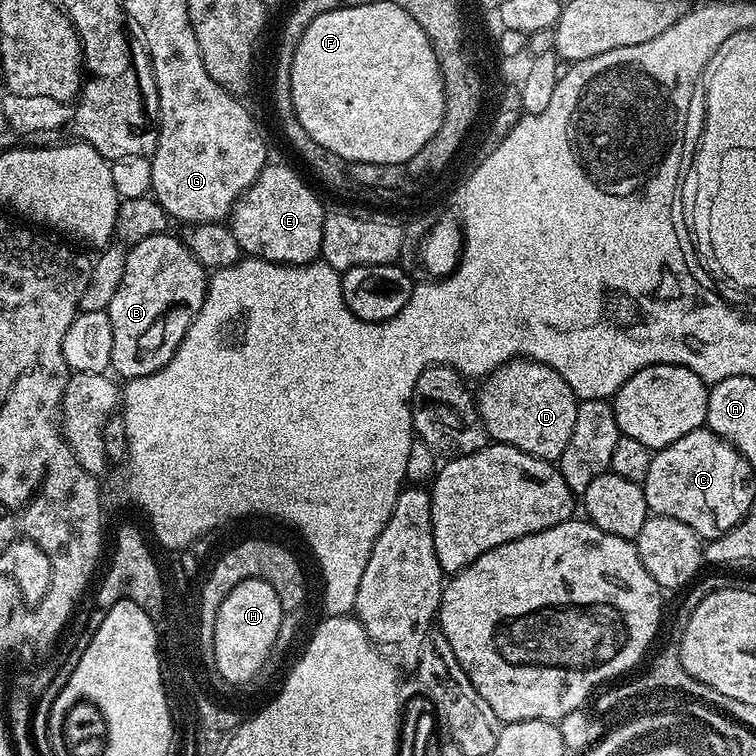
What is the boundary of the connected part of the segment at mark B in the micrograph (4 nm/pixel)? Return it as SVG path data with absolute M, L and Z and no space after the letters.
M163 232L142 238L127 249L122 282L118 282L118 290L114 290L114 298L110 298L106 309L110 330L114 330L110 368L117 377L124 376L125 381L149 376L168 365L208 289L209 273L200 259L179 235L172 235Z

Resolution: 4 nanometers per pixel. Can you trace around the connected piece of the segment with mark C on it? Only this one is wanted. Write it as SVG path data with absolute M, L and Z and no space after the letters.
M703 427L659 449L642 487L649 513L676 518L709 541L726 534L750 510L754 503L752 480L754 474L746 458Z

